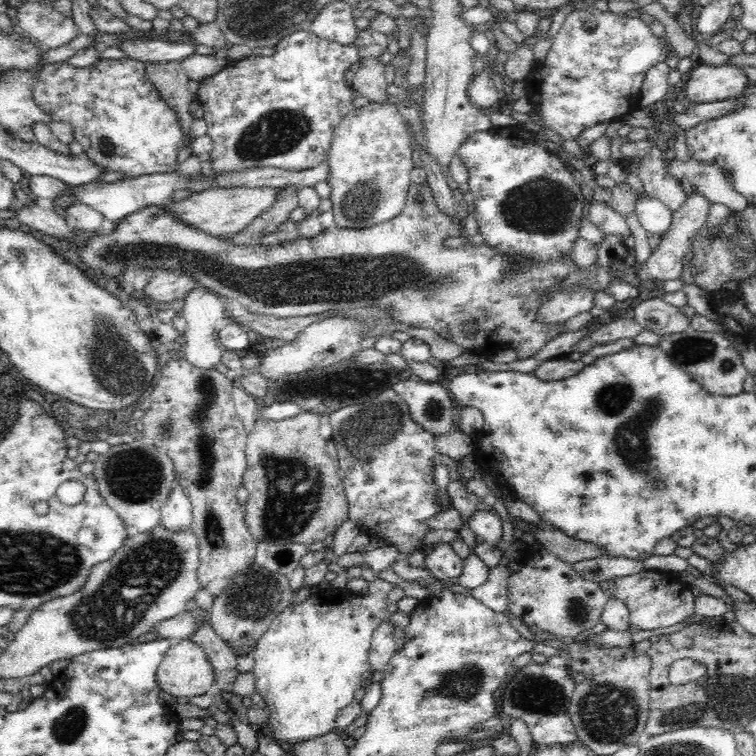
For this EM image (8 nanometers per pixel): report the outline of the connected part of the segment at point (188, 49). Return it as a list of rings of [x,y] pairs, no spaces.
[[[126,40],[118,42],[116,46],[122,49],[127,57],[143,63],[174,62],[177,63],[190,54],[196,54],[195,43],[173,43],[163,40]]]

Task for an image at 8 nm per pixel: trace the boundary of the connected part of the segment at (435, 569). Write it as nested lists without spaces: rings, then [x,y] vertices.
[[[436,542],[425,556],[425,566],[436,578],[445,580],[462,574],[463,559],[456,554],[451,543]]]

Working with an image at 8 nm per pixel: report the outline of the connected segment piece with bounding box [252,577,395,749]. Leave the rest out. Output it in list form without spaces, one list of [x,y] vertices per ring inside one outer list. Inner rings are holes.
[[[377,577],[369,583],[368,596],[349,590],[330,588],[313,589],[310,598],[298,606],[289,605],[255,646],[253,674],[256,676],[256,692],[264,698],[270,714],[265,731],[274,741],[287,749],[336,731],[336,716],[353,701],[354,692],[362,685],[370,670],[369,651],[374,630],[388,620],[388,594],[394,583]]]

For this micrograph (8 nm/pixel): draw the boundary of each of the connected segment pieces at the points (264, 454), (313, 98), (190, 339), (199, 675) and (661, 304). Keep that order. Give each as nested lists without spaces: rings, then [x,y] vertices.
[[[300,412],[284,420],[257,419],[254,429],[248,434],[246,442],[246,472],[242,478],[243,486],[248,490],[249,496],[245,504],[245,521],[248,531],[257,541],[264,542],[288,542],[309,545],[318,540],[324,541],[342,522],[349,518],[349,506],[345,495],[345,486],[339,475],[338,461],[326,452],[326,440],[320,435],[319,424],[323,416],[312,412]]]
[[[299,30],[290,33],[288,36],[282,38],[278,44],[274,47],[274,52],[270,56],[257,56],[250,55],[240,60],[228,60],[226,65],[219,68],[216,74],[211,77],[205,78],[199,82],[199,88],[195,95],[195,100],[202,106],[204,112],[203,119],[208,125],[208,134],[213,141],[210,160],[212,162],[213,173],[216,175],[226,175],[232,172],[241,172],[247,169],[260,169],[266,167],[282,168],[283,170],[307,170],[322,164],[327,160],[329,154],[333,135],[335,129],[343,122],[344,118],[348,117],[348,114],[354,110],[354,98],[353,88],[346,83],[344,74],[349,68],[354,68],[359,63],[358,47],[355,44],[350,46],[344,46],[337,42],[332,42],[324,38],[316,36],[311,30]]]
[[[192,288],[184,297],[182,315],[187,321],[185,330],[186,344],[184,345],[185,357],[190,365],[202,369],[212,369],[221,362],[222,347],[212,337],[214,330],[218,329],[224,322],[224,307],[219,299],[220,295],[212,292],[209,288]]]
[[[188,638],[176,642],[166,652],[156,681],[162,692],[192,698],[210,690],[215,684],[215,672],[208,655]]]
[[[661,297],[643,300],[634,308],[634,319],[643,330],[651,330],[659,336],[684,332],[690,327],[690,318]]]

